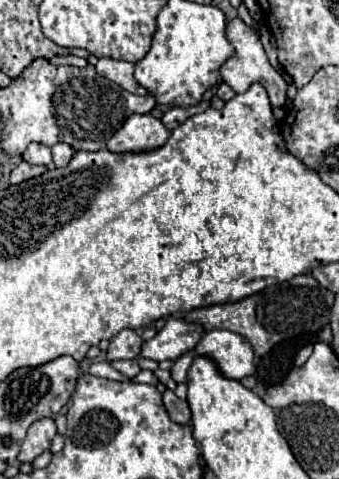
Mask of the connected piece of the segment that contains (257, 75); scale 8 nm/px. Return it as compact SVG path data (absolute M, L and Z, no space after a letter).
M232 19L226 27L226 37L228 41L234 45L234 55L220 67L220 75L222 75L222 81L226 85L230 85L236 93L244 93L254 81L264 85L264 89L268 91L268 97L272 101L274 107L284 107L284 101L286 101L286 83L284 79L278 75L278 71L270 65L266 53L264 53L264 47L260 43L260 37L248 29L240 19Z

